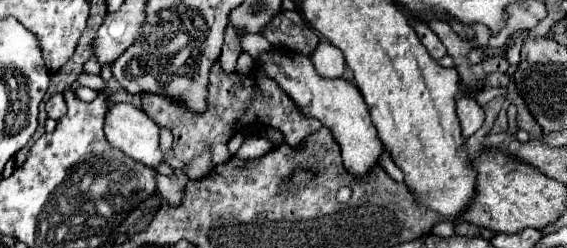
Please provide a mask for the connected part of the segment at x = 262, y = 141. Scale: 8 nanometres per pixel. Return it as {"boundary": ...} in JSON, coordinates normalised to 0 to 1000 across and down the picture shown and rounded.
{"boundary":[[[434,548],[434,565],[427,573],[427,589],[420,597],[420,637],[430,637],[430,645],[444,645],[444,637],[459,637],[466,629],[469,613],[476,613],[483,597],[483,573],[466,556],[466,548]]]}

